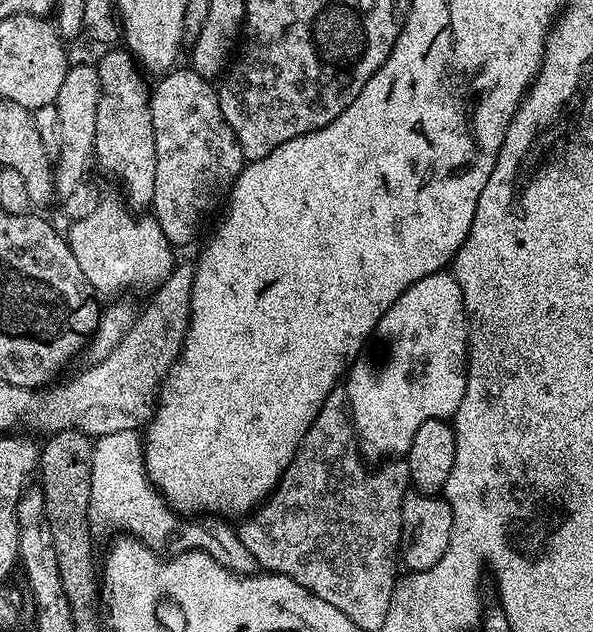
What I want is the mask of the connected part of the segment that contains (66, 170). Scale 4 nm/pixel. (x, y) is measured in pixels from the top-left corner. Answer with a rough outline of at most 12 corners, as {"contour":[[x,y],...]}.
{"contour":[[71,66],[52,104],[54,190],[70,195],[92,167],[97,66]]}

